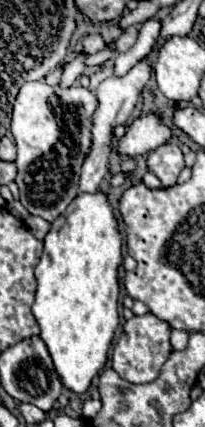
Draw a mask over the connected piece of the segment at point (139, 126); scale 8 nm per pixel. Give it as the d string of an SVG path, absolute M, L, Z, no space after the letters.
M146 112L128 126L126 134L118 140L116 150L120 156L146 154L172 138L172 130L162 122L158 112Z

